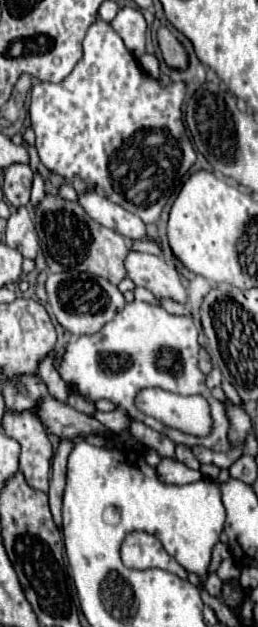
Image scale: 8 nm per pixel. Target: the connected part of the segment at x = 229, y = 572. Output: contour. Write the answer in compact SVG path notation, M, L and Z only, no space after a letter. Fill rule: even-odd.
M226 559L226 561L222 561L222 565L218 569L218 575L222 579L238 579L240 577L240 569L236 567L236 563L232 559Z

